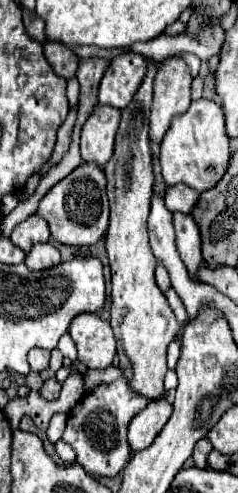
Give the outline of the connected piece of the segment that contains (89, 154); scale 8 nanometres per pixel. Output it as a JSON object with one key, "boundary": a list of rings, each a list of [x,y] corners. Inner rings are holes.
{"boundary":[[[96,105],[90,119],[82,127],[82,161],[104,167],[114,153],[114,137],[120,123],[120,111],[106,105]]]}

